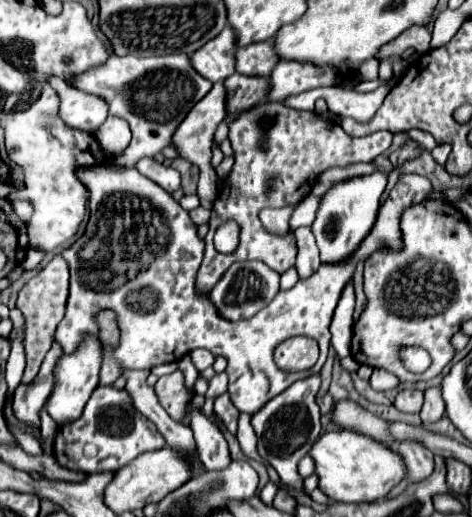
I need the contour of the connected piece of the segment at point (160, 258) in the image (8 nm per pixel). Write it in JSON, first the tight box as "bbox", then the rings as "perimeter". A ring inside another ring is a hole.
{"bbox":[55,165,433,415],"perimeter":[[[103,165],[83,167],[77,171],[77,177],[91,193],[91,215],[85,233],[61,253],[71,267],[71,291],[67,313],[57,327],[55,340],[66,354],[71,354],[85,335],[96,338],[103,349],[101,385],[115,383],[123,369],[153,369],[161,363],[179,361],[193,349],[203,347],[229,361],[231,401],[239,411],[249,415],[291,387],[291,383],[321,371],[331,343],[329,323],[343,287],[353,277],[357,261],[367,259],[373,251],[383,247],[399,249],[399,217],[403,209],[421,203],[433,193],[427,177],[415,173],[403,175],[389,199],[381,205],[371,233],[351,259],[339,265],[321,265],[309,279],[297,281],[289,291],[281,291],[271,305],[261,309],[255,317],[231,323],[219,317],[209,297],[195,293],[195,273],[203,261],[203,241],[197,237],[197,225],[191,221],[189,213],[163,187],[137,173],[137,169]],[[105,309],[115,311],[119,325],[119,343],[113,353],[106,353],[95,321],[97,313]],[[297,335],[311,337],[319,343],[319,361],[311,371],[281,371],[273,359],[275,347]]]}

